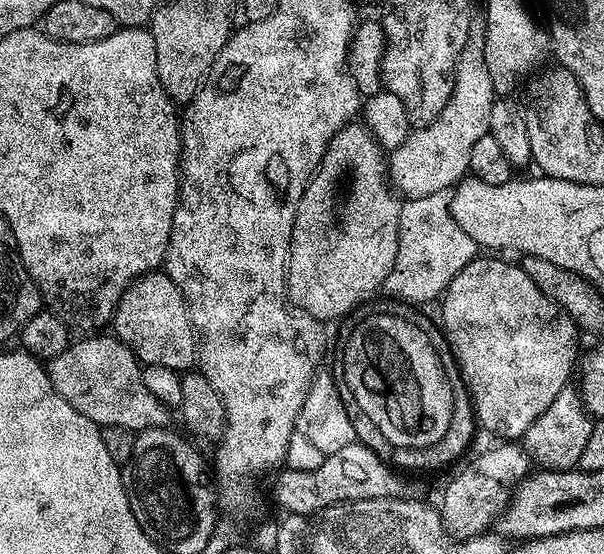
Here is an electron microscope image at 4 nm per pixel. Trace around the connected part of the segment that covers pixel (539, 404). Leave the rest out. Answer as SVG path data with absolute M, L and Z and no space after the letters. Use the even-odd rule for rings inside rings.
M478 256L473 259L473 261L468 262L465 267L463 268L463 272L459 272L459 276L455 276L455 280L451 280L451 284L449 287L445 290L443 297L440 299L439 305L441 305L441 322L443 325L445 325L445 338L447 341L449 341L449 346L451 349L453 349L453 354L455 357L455 365L458 366L458 368L461 369L461 379L465 382L465 387L469 390L469 397L473 400L473 412L477 415L477 421L479 423L480 429L482 431L484 430L490 430L493 434L498 434L498 439L501 440L521 440L524 439L525 433L527 432L527 428L531 428L531 424L535 424L535 420L539 420L539 416L543 416L543 412L547 412L547 408L551 408L551 400L555 400L555 396L559 396L559 392L563 392L567 387L570 385L569 377L573 374L573 365L578 365L579 362L579 356L577 360L577 333L579 333L579 327L576 322L573 321L573 318L569 313L563 309L561 309L560 306L557 305L557 303L550 300L547 295L545 295L543 292L539 292L539 287L536 286L534 282L531 280L531 276L527 276L527 272L523 272L523 268L521 265L519 265L516 261L514 262L504 262L504 257L501 256L485 256L489 258L484 258L484 256Z

